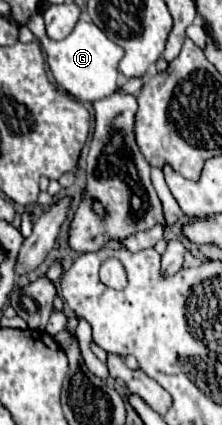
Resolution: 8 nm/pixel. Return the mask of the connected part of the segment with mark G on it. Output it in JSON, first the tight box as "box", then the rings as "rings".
{"box":[40,20,122,101],"rings":[[[79,20],[74,31],[62,41],[50,41],[48,37],[40,39],[42,51],[46,53],[48,67],[60,87],[64,87],[78,101],[98,101],[108,97],[118,87],[118,63],[122,59],[122,47],[110,41],[104,31],[100,31],[91,20]]]}

